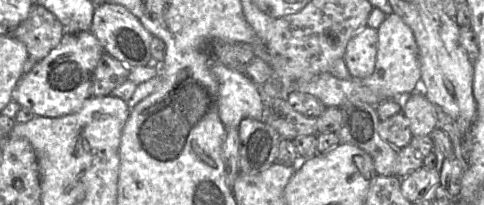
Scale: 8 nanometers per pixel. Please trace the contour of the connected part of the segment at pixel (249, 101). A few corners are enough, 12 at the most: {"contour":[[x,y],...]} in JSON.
{"contour":[[212,64],[226,132],[262,120],[259,87],[244,73]]}

